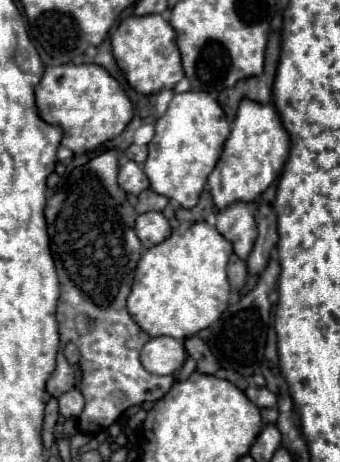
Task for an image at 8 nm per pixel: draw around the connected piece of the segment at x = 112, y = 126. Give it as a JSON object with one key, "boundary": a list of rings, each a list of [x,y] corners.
{"boundary":[[[61,64],[55,68],[47,68],[43,78],[41,78],[41,86],[35,88],[35,102],[37,102],[37,112],[39,112],[41,120],[45,120],[47,124],[63,128],[61,144],[65,148],[73,150],[75,154],[95,152],[101,144],[119,136],[127,128],[127,124],[133,120],[133,104],[127,98],[127,94],[121,90],[121,84],[115,78],[111,78],[97,64],[79,64],[79,66]]]}

